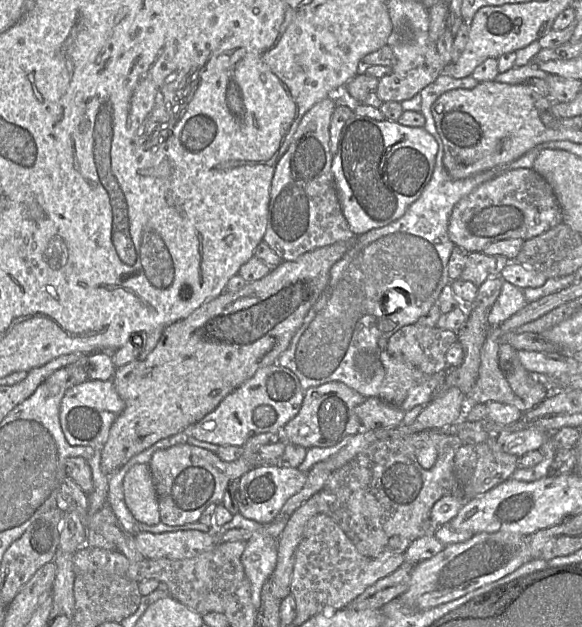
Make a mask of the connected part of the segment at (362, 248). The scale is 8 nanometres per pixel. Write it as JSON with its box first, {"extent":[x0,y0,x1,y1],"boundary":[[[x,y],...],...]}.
{"extent":[276,74,478,398],"boundary":[[[440,74],[434,82],[420,91],[420,112],[425,118],[424,129],[435,138],[438,144],[432,177],[420,197],[399,219],[353,239],[348,252],[331,268],[327,287],[306,314],[290,345],[277,358],[276,363],[291,370],[305,391],[311,387],[338,381],[365,398],[374,396],[384,380],[384,368],[379,362],[374,375],[365,377],[356,367],[356,356],[360,352],[378,354],[380,351],[379,339],[384,338],[388,341],[388,338],[399,328],[415,324],[437,303],[442,289],[450,284],[448,262],[455,245],[448,235],[449,218],[456,203],[476,188],[476,181],[475,175],[465,179],[453,179],[449,176],[443,164],[444,146],[438,134],[431,107],[436,99],[445,92],[453,89],[473,89],[478,83],[471,75],[464,78],[453,78]]]}

